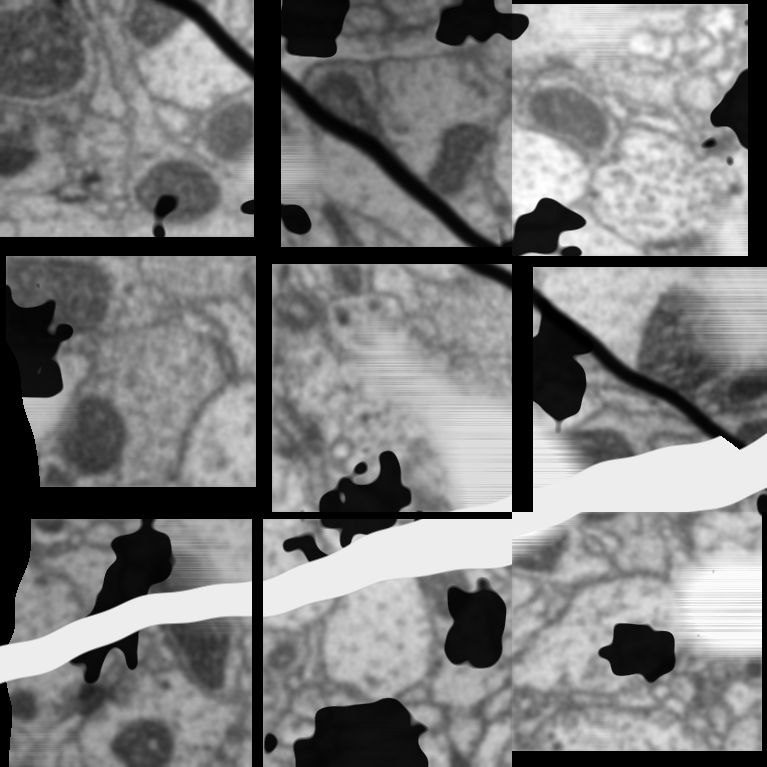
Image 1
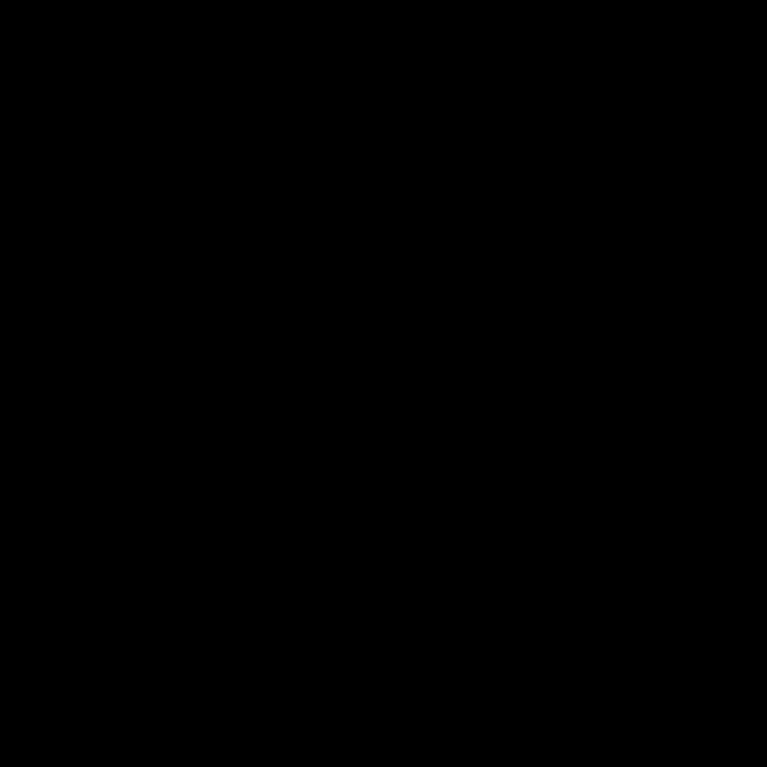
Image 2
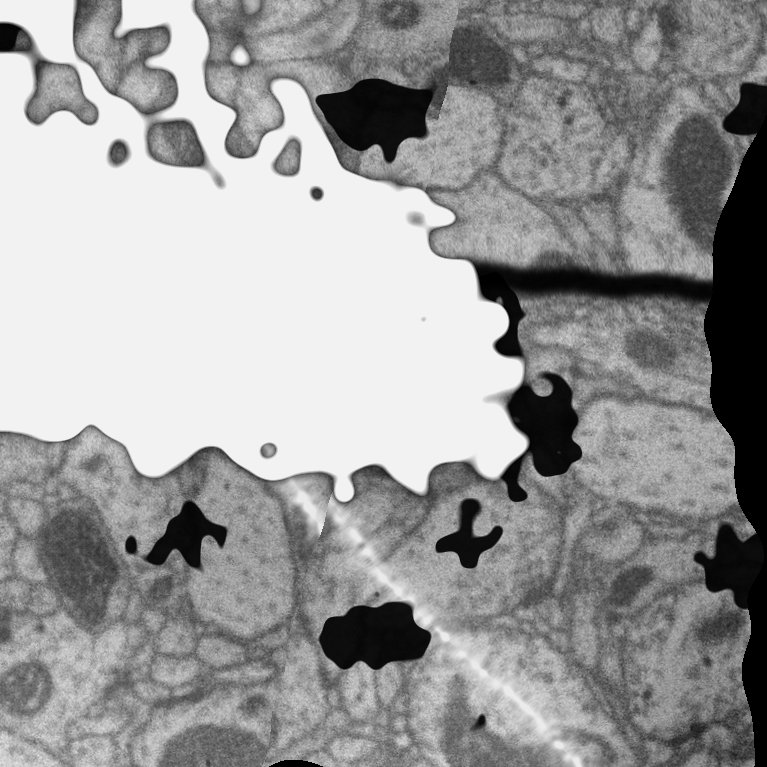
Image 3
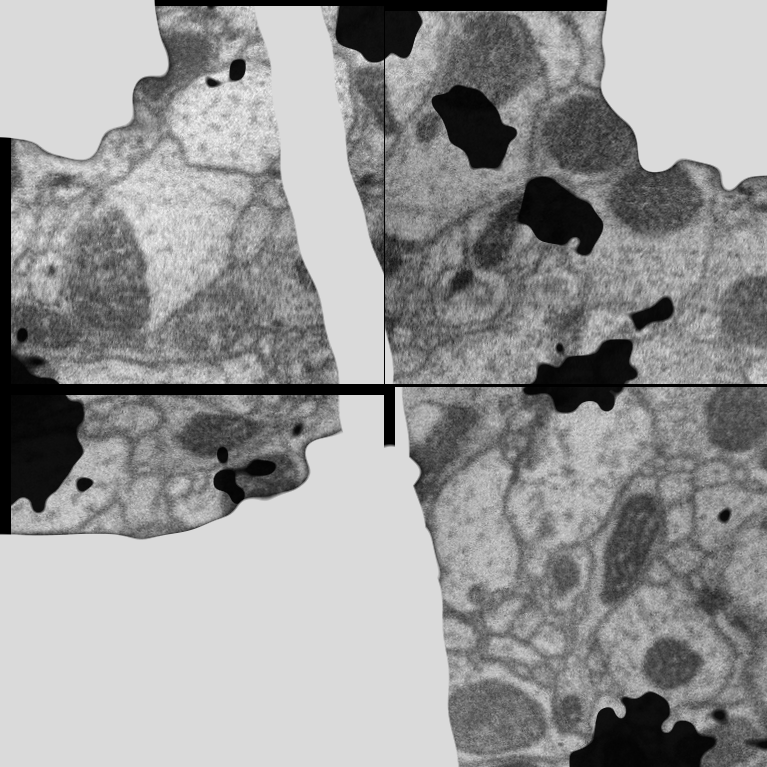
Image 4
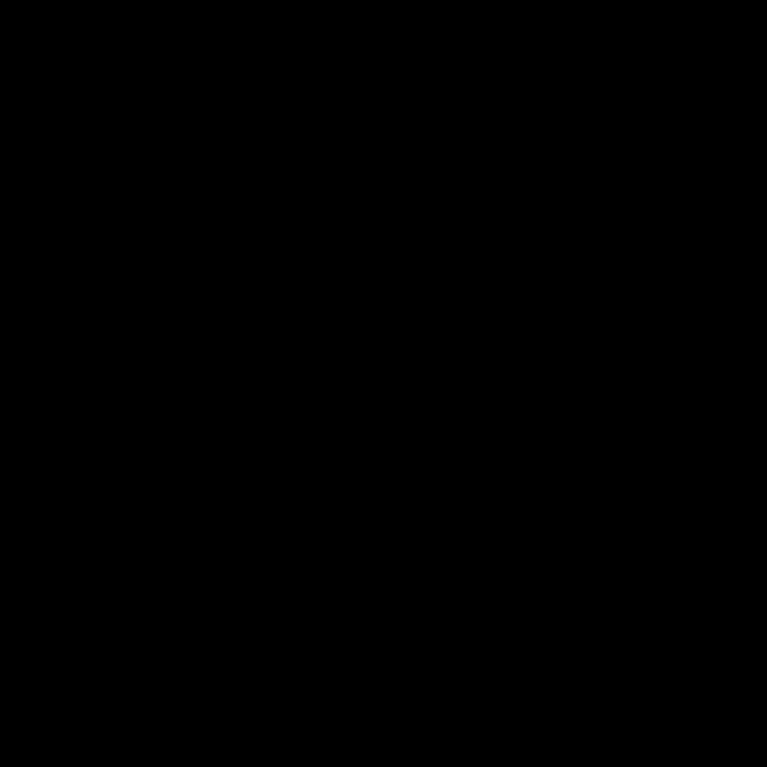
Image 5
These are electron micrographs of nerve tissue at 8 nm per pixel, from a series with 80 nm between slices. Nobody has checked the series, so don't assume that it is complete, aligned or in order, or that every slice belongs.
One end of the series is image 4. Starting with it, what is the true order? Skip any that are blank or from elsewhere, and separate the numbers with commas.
4, 1, 3

